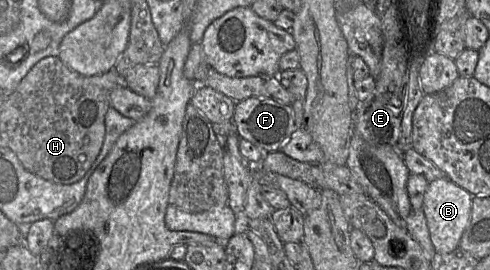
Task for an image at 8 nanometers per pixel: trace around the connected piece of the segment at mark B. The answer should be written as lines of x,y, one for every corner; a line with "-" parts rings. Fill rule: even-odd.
448,177
429,182
424,194
422,209
429,228
430,238
437,254
447,254
459,247
461,237
469,225
473,195

